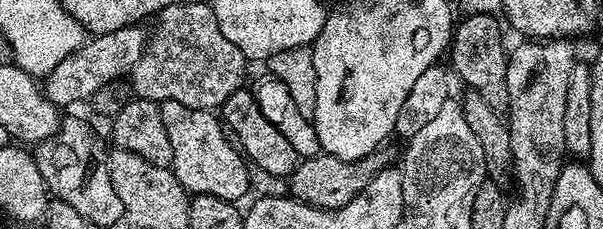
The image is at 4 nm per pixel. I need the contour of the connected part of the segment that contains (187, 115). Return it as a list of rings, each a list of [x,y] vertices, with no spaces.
[[[162,101],[159,106],[166,135],[170,138],[170,147],[174,151],[171,170],[180,186],[192,195],[214,195],[227,201],[239,202],[240,197],[249,196],[249,162],[240,151],[226,143],[222,136],[221,118],[215,112],[186,107],[177,101]]]

